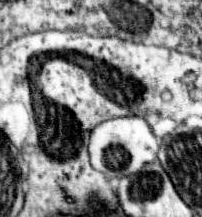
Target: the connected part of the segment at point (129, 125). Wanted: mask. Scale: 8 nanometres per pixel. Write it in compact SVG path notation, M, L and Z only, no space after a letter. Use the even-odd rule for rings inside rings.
M141 116L111 118L91 130L91 140L89 140L91 166L109 178L123 178L137 174L145 164L157 158L157 150L159 150L159 142L151 132L149 124L145 122L145 118Z

